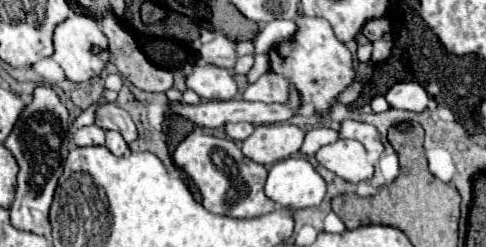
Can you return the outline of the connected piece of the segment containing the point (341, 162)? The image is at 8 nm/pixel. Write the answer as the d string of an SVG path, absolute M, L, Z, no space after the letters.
M338 139L336 143L322 147L316 153L316 159L348 183L360 183L374 175L374 165L368 161L364 145L354 139Z

